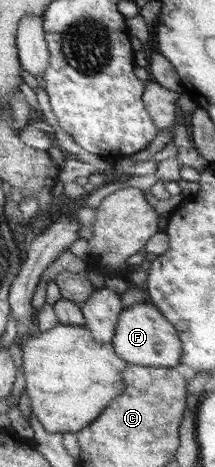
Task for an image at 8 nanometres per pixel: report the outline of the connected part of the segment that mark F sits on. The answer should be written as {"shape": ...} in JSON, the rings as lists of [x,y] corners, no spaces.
{"shape":[[[136,303],[122,309],[118,315],[115,334],[111,344],[116,356],[123,358],[128,364],[143,367],[176,367],[182,356],[182,341],[178,340],[175,327],[159,309],[148,303]]]}

